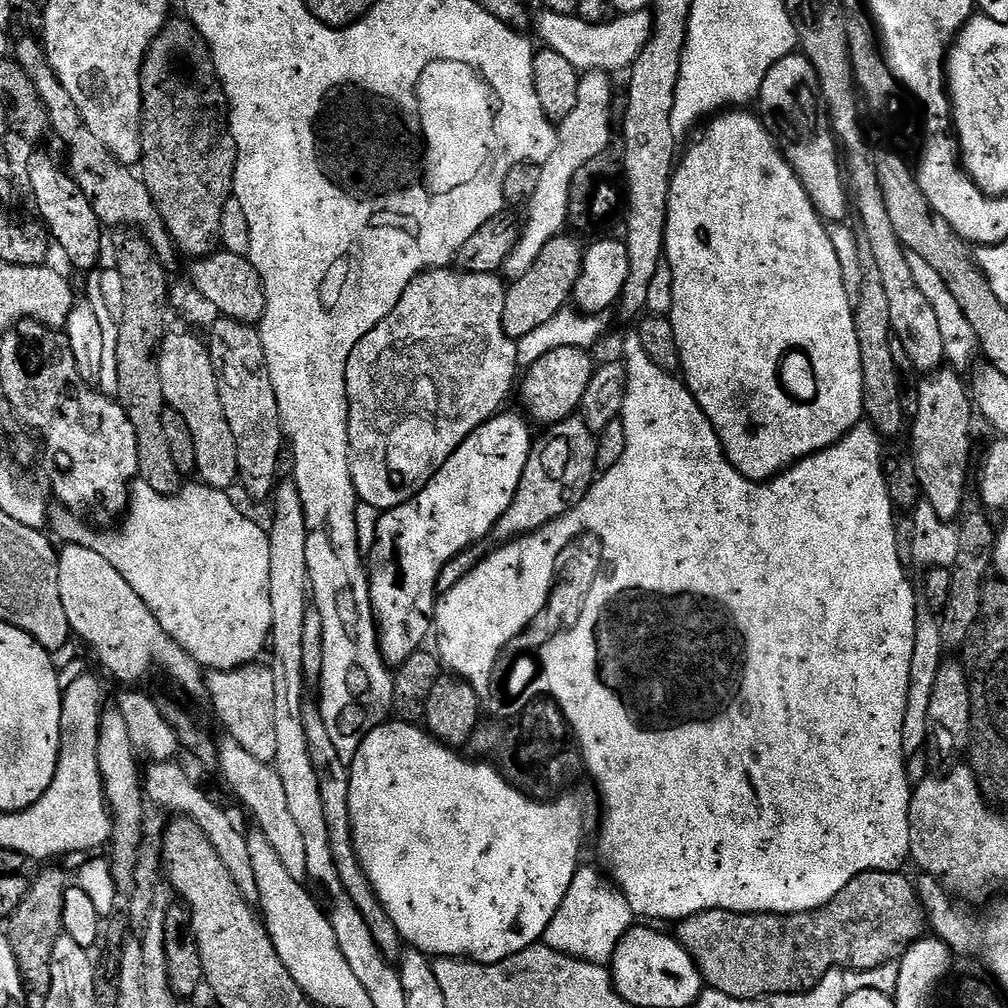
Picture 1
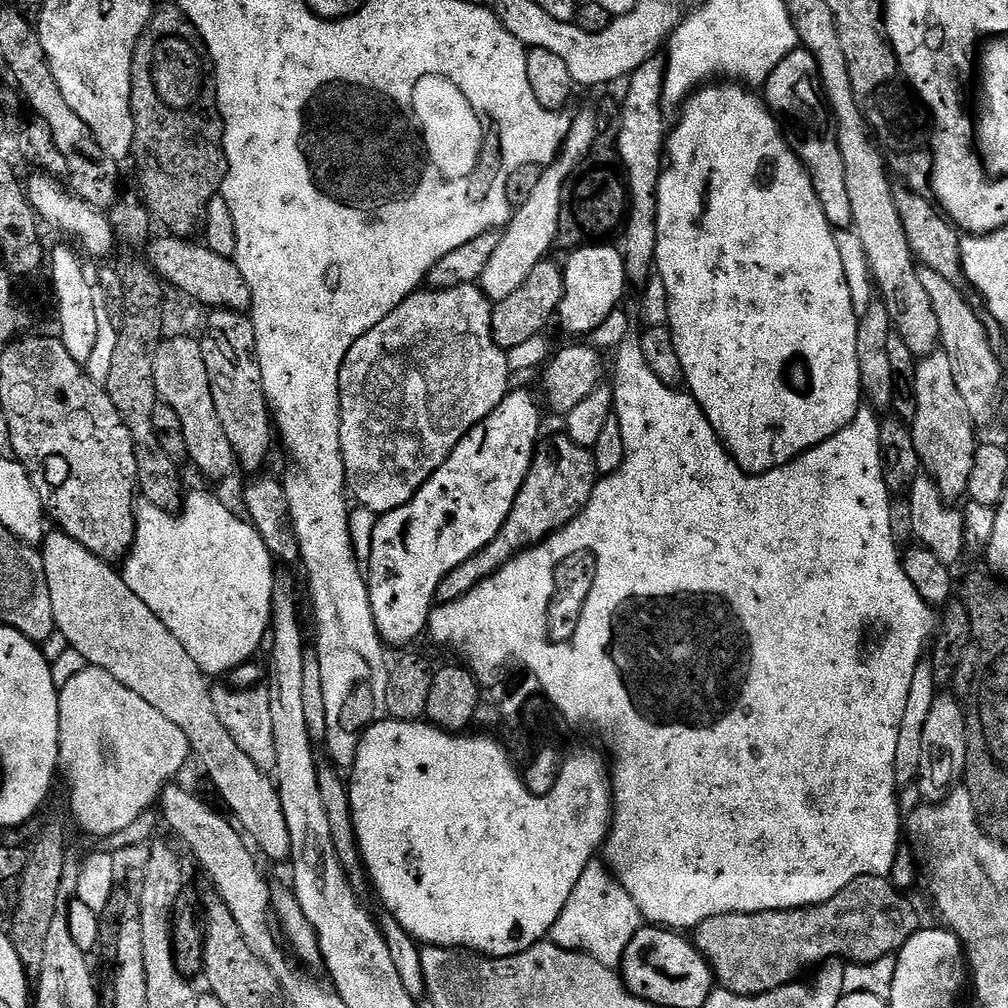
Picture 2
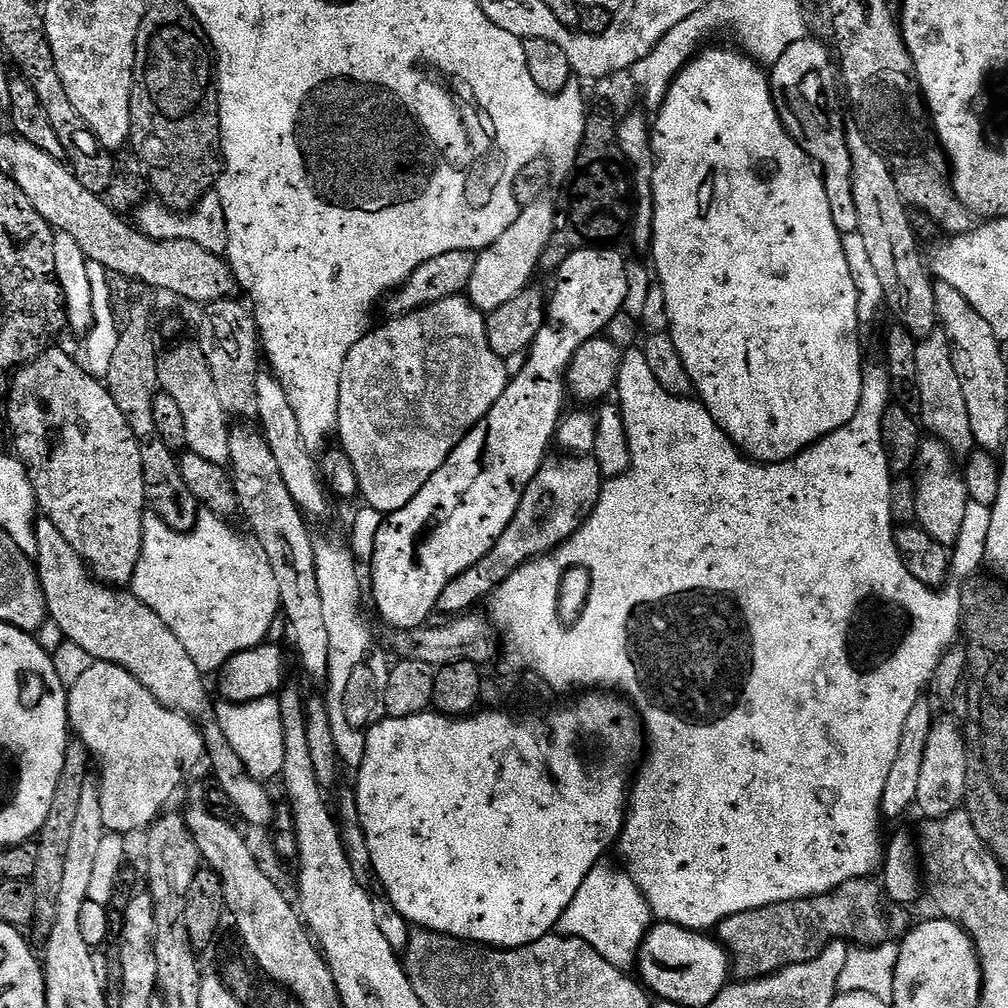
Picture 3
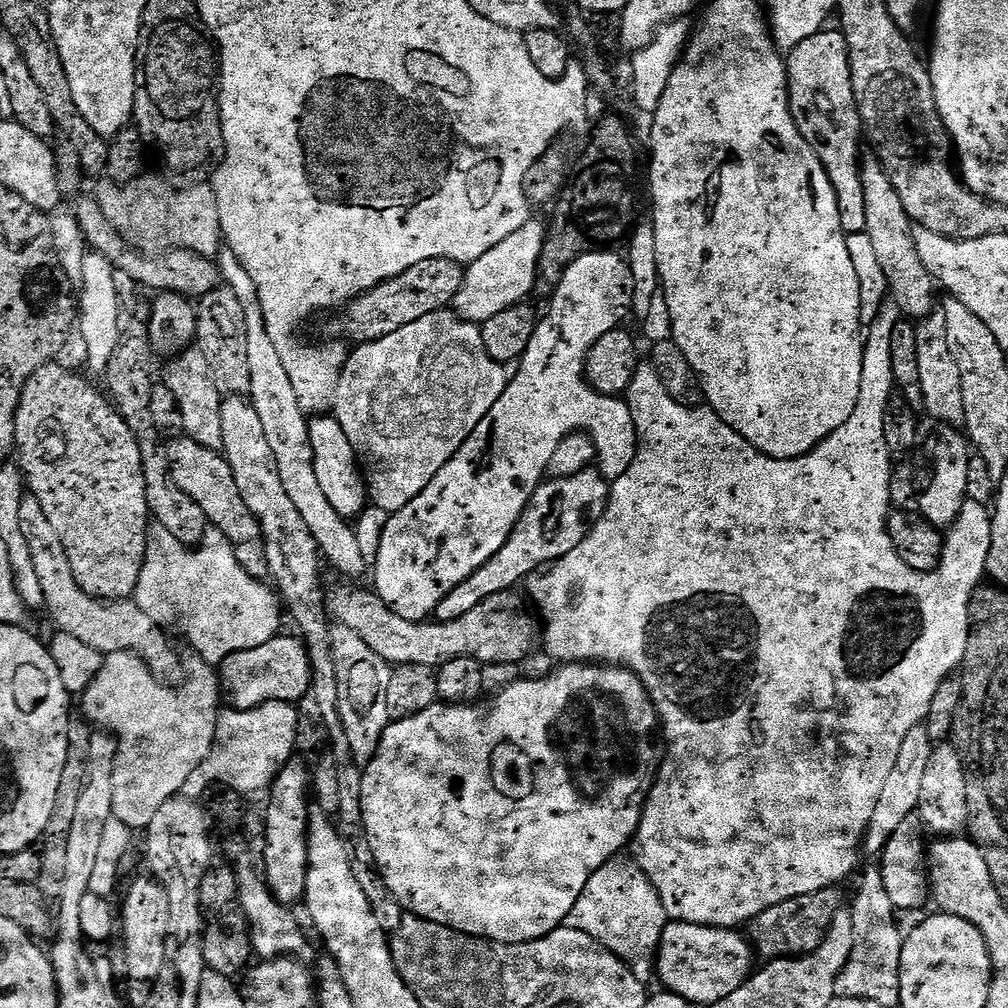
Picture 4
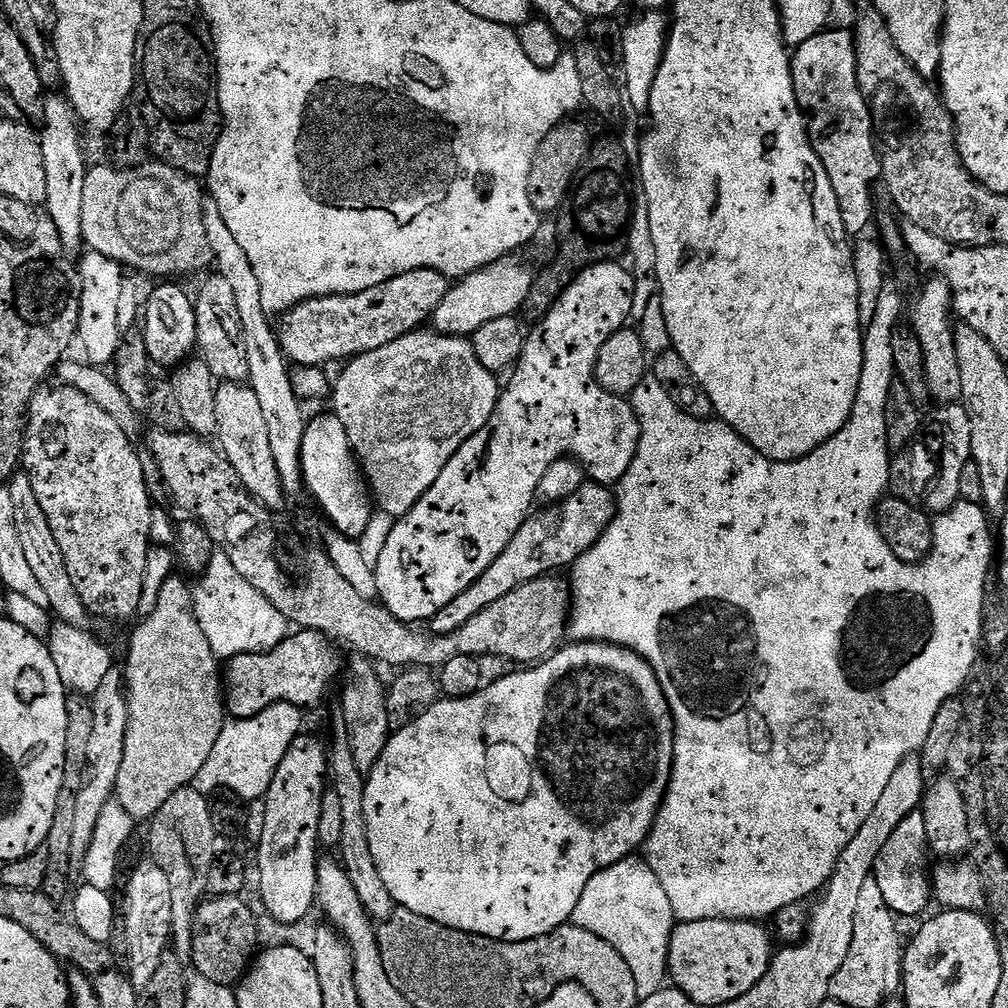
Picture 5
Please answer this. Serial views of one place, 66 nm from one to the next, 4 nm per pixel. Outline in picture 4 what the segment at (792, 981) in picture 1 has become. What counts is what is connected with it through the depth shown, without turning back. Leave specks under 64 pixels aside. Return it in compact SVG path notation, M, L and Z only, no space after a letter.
M839 887L823 888L820 892L802 894L798 898L790 898L786 902L778 902L778 906L770 906L762 910L746 925L746 936L755 955L761 961L786 960L794 956L808 956L824 940L832 924L836 912L841 911Z

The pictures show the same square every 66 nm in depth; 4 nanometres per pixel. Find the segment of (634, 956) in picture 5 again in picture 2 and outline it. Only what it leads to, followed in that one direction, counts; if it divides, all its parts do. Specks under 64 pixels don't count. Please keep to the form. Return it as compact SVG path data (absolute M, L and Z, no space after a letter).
M593 862L582 878L578 878L574 894L570 894L562 914L558 914L554 922L550 939L563 948L590 953L608 968L619 969L624 963L626 950L641 927L642 915L634 898L603 863Z

